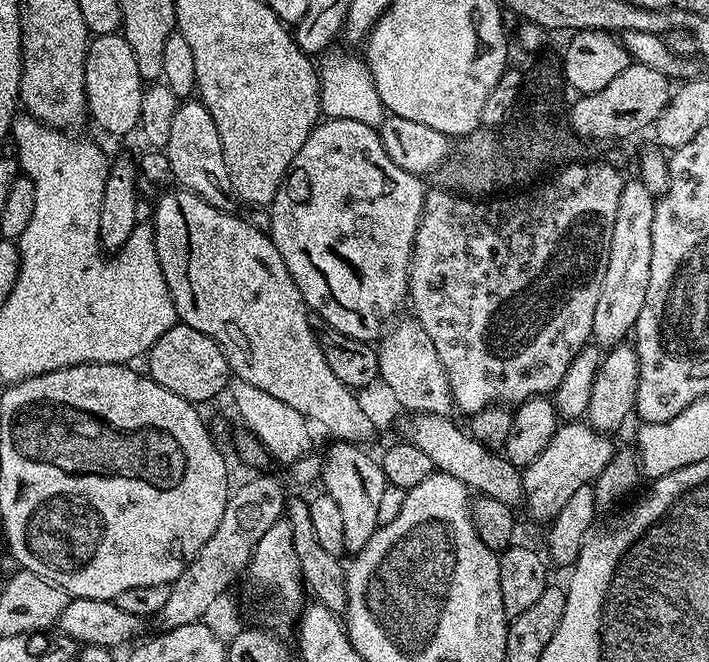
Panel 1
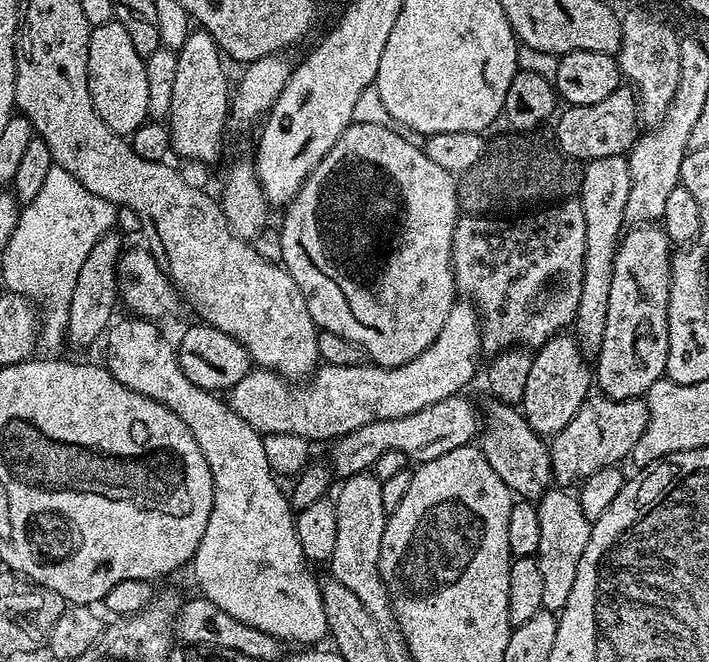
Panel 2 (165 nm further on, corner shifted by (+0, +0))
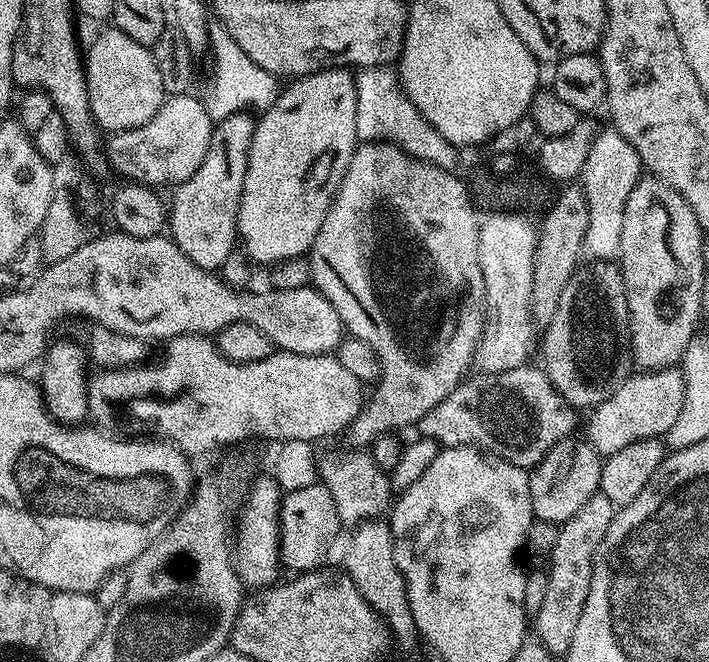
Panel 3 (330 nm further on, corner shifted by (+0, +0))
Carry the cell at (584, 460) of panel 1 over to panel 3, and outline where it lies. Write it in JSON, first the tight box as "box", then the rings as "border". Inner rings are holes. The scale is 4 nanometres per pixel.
{"box":[587,367,684,457],"border":[[[679,367],[640,370],[627,377],[622,386],[606,402],[591,409],[587,443],[601,457],[618,454],[630,442],[667,437],[670,426],[678,418],[684,401],[684,373]]]}

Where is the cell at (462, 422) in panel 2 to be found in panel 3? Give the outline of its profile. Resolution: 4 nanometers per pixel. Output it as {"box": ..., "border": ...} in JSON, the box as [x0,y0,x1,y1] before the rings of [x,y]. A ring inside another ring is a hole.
{"box":[418,366,577,470],"border":[[[525,366],[501,372],[480,372],[460,381],[459,386],[446,399],[438,402],[430,414],[420,419],[418,425],[421,437],[433,440],[441,449],[474,447],[487,450],[491,455],[501,456],[514,466],[531,470],[541,464],[546,454],[563,440],[569,439],[576,428],[577,409],[567,404],[550,382],[543,367]]]}

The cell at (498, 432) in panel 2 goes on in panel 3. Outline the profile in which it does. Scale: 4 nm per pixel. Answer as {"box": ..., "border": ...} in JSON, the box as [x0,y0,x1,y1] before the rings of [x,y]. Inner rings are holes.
{"box":[528,438,602,526],"border":[[[569,438],[560,444],[555,444],[546,454],[546,458],[531,469],[528,481],[530,482],[530,502],[532,515],[535,519],[545,520],[557,526],[565,524],[591,496],[600,491],[600,466],[602,457],[592,449],[591,444],[583,439]]]}

